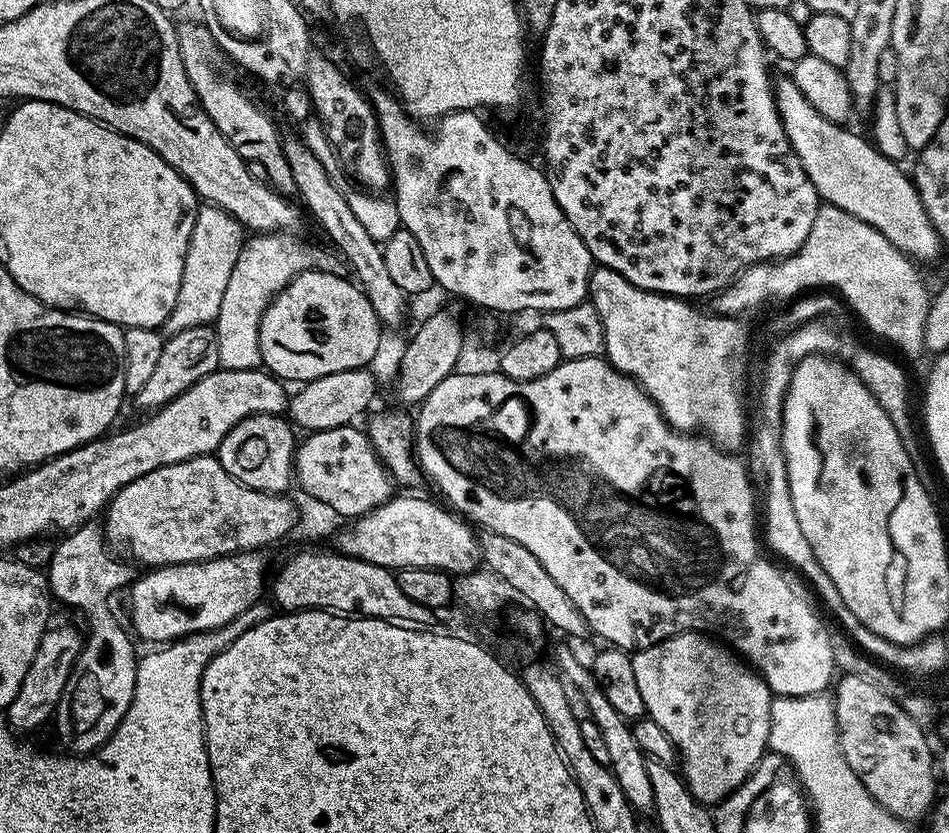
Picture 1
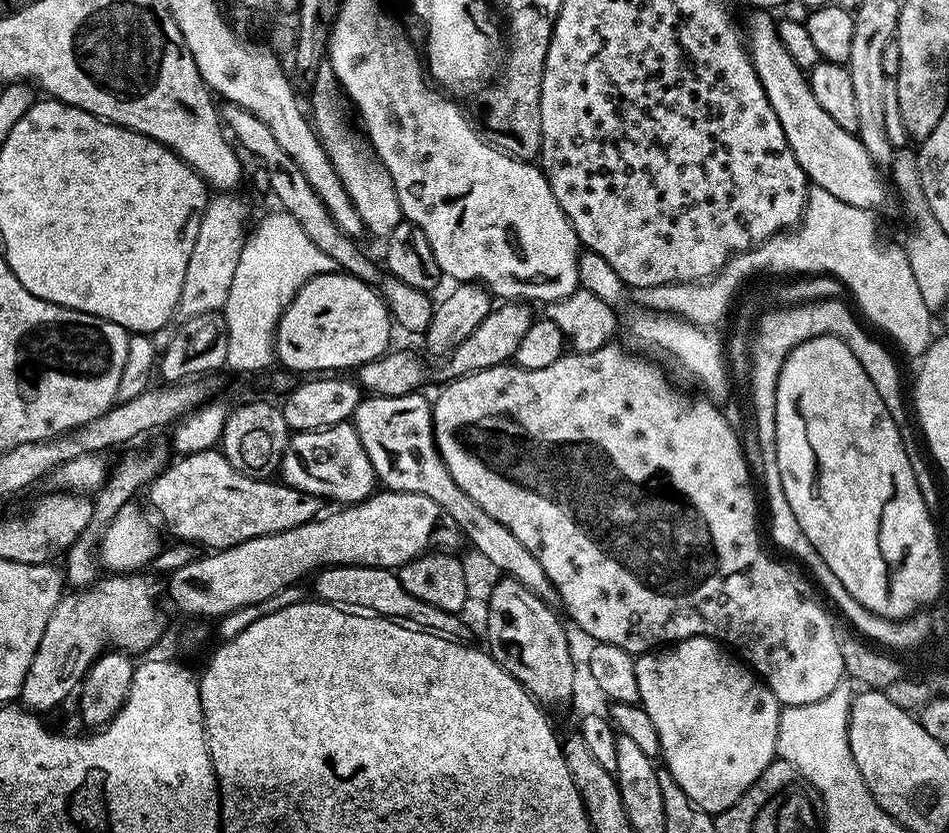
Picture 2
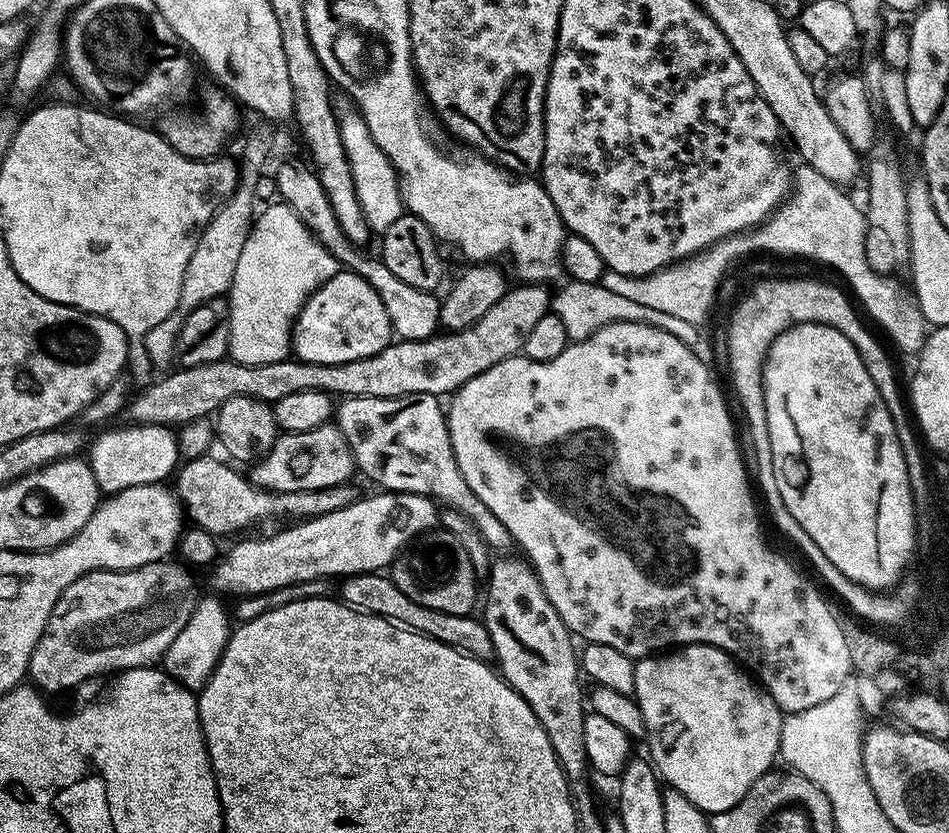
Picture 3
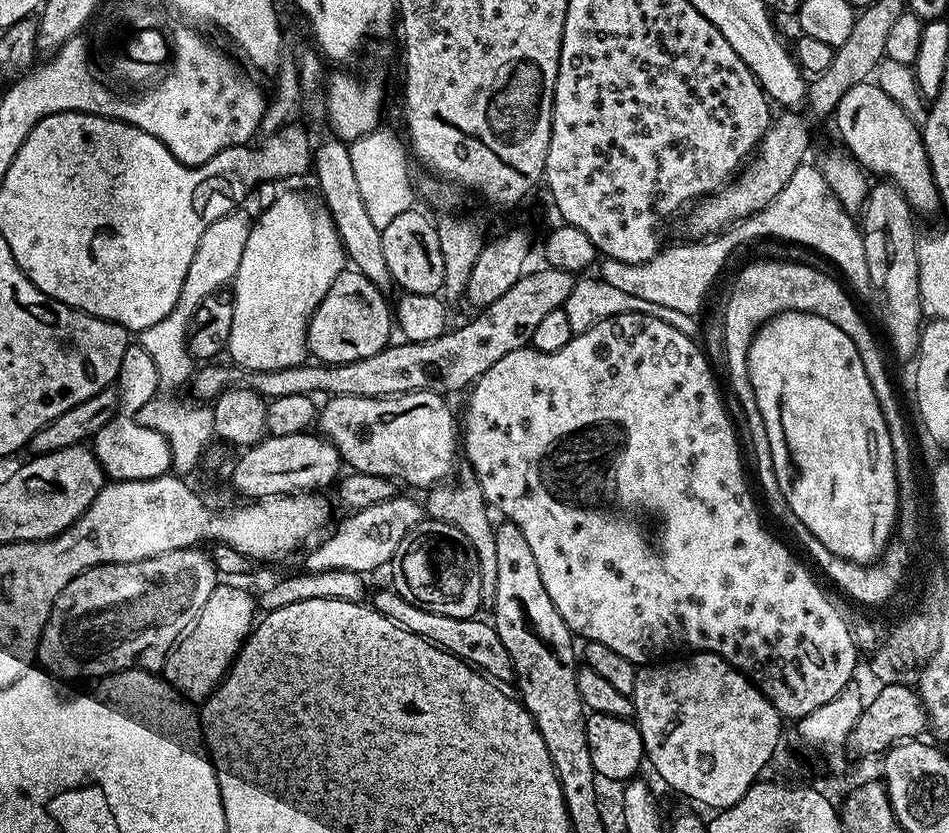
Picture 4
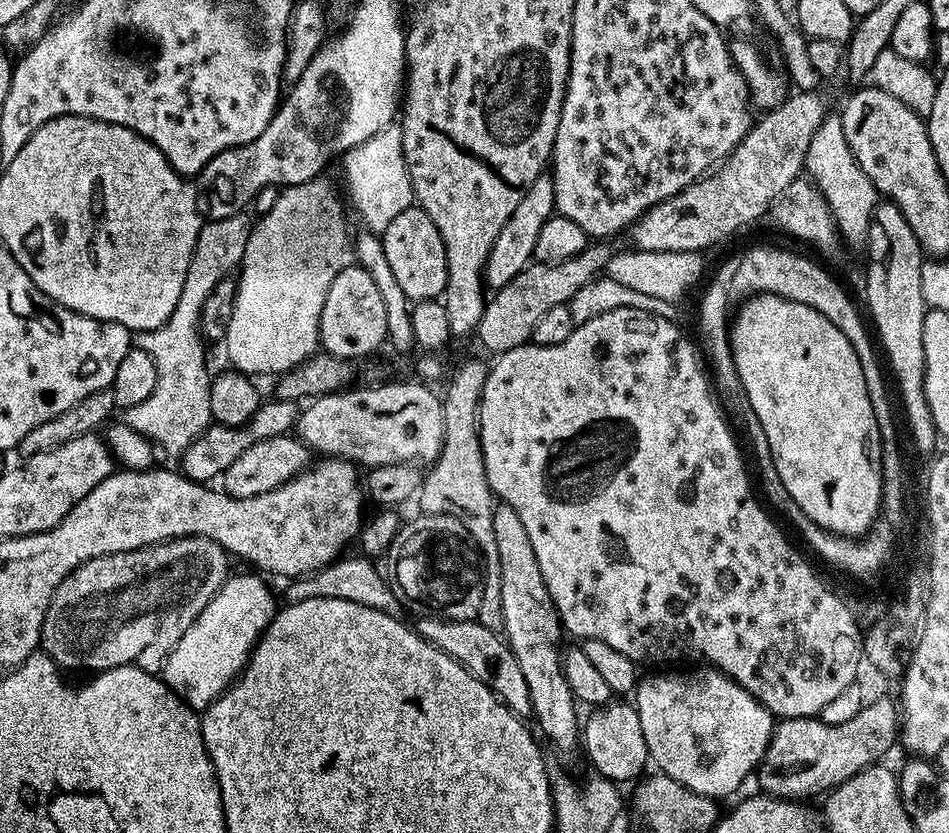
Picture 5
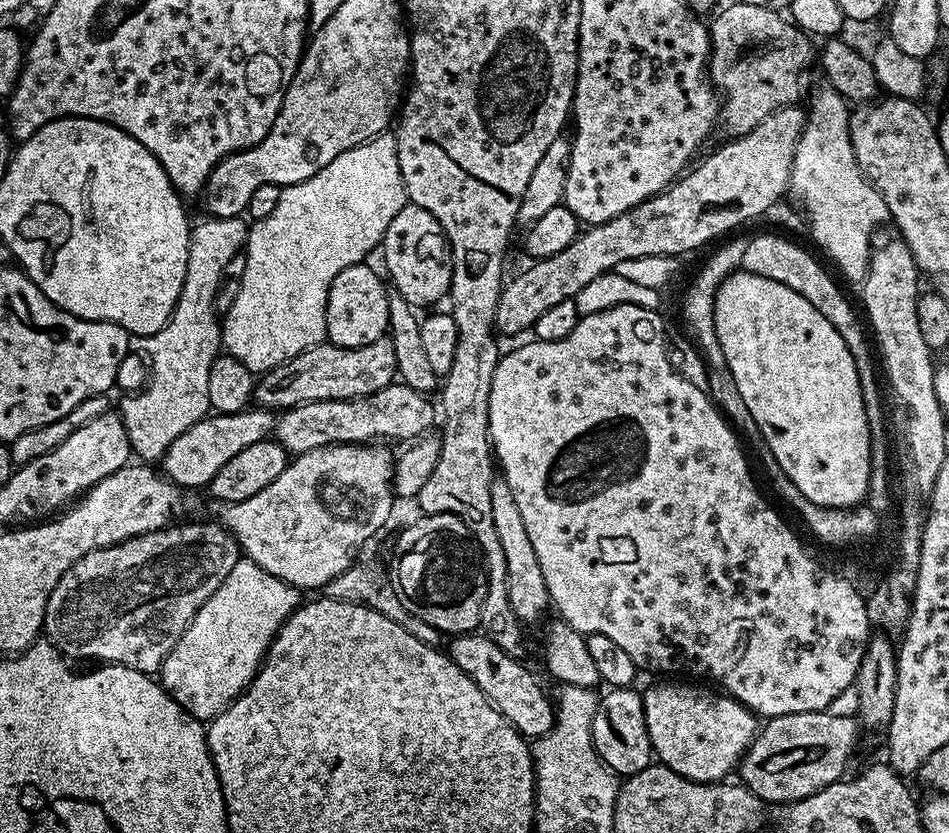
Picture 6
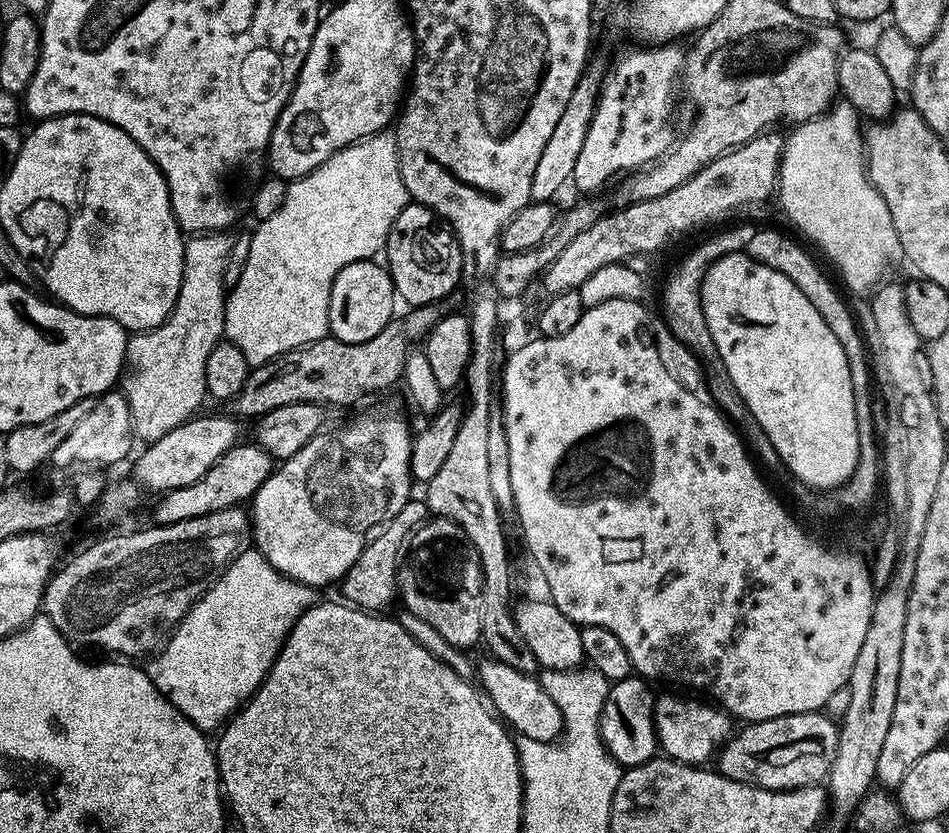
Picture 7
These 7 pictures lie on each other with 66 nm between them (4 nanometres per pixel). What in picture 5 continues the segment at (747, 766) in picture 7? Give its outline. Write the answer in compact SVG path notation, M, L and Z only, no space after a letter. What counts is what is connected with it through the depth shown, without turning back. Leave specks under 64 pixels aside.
M880 696L877 700L869 699L867 703L865 703L864 707L860 709L860 712L858 714L854 714L854 718L850 718L841 724L828 724L825 720L810 716L793 716L791 718L781 719L779 723L773 727L772 737L766 746L766 754L762 759L760 759L760 767L758 769L758 777L760 776L759 791L769 796L777 796L779 800L798 800L801 802L807 801L809 799L807 796L816 796L819 792L821 792L821 794L827 794L842 782L846 782L854 774L861 772L863 768L871 768L873 764L883 761L885 759L883 756L886 755L892 747L897 747L900 722L901 719L897 701L893 699L893 697L891 700L888 696Z

